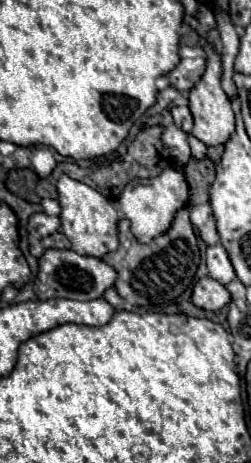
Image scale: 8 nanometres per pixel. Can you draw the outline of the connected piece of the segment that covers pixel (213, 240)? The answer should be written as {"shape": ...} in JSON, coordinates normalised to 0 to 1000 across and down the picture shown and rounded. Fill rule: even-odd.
{"shape":[[[841,469],[817,486],[793,490],[793,508],[801,508],[801,516],[809,516],[825,529],[865,529],[865,525],[873,525],[873,508],[865,508],[865,495],[857,495],[857,477],[849,477],[849,469]]]}

